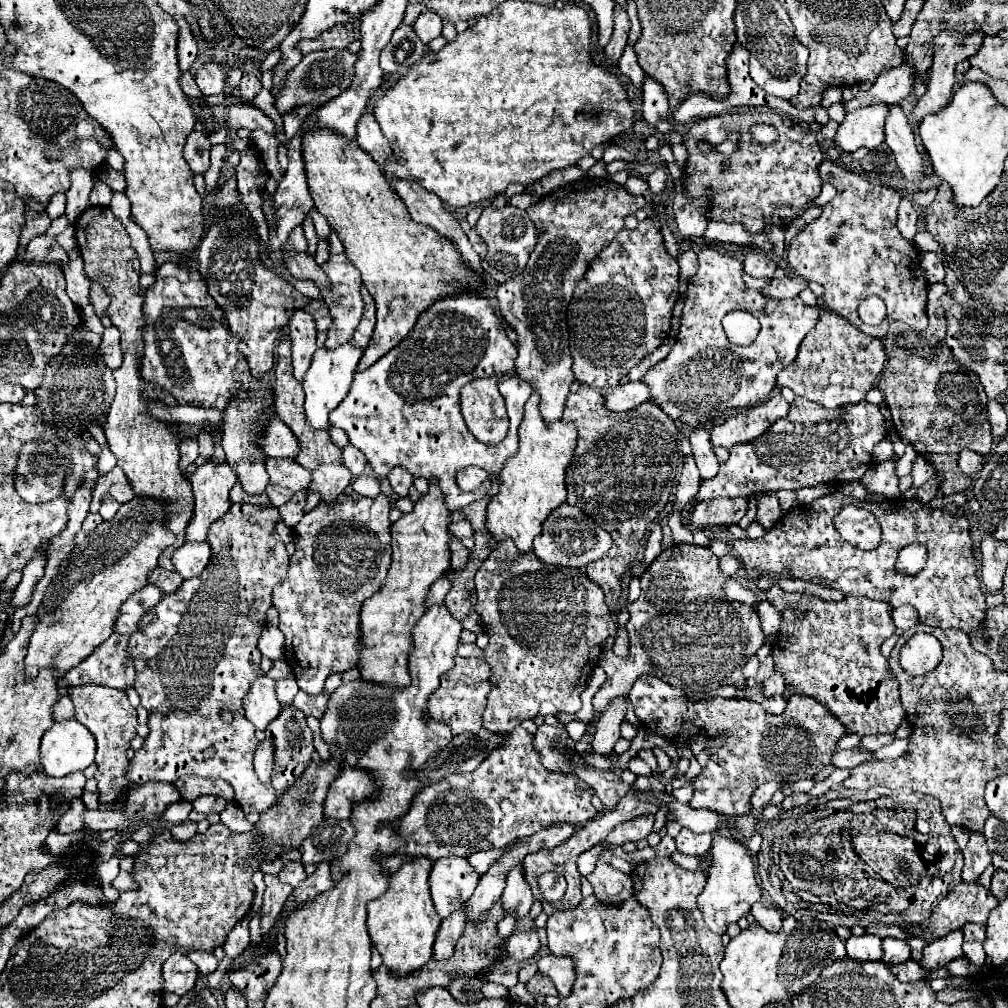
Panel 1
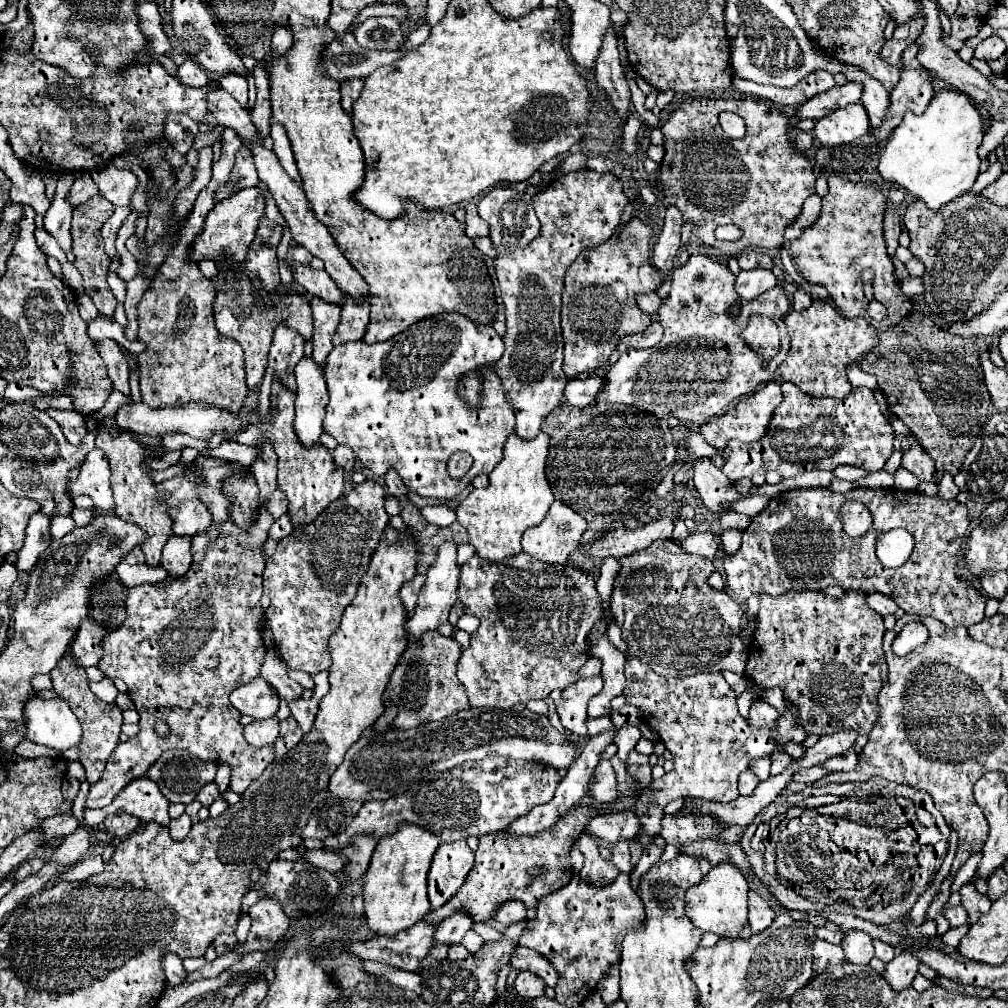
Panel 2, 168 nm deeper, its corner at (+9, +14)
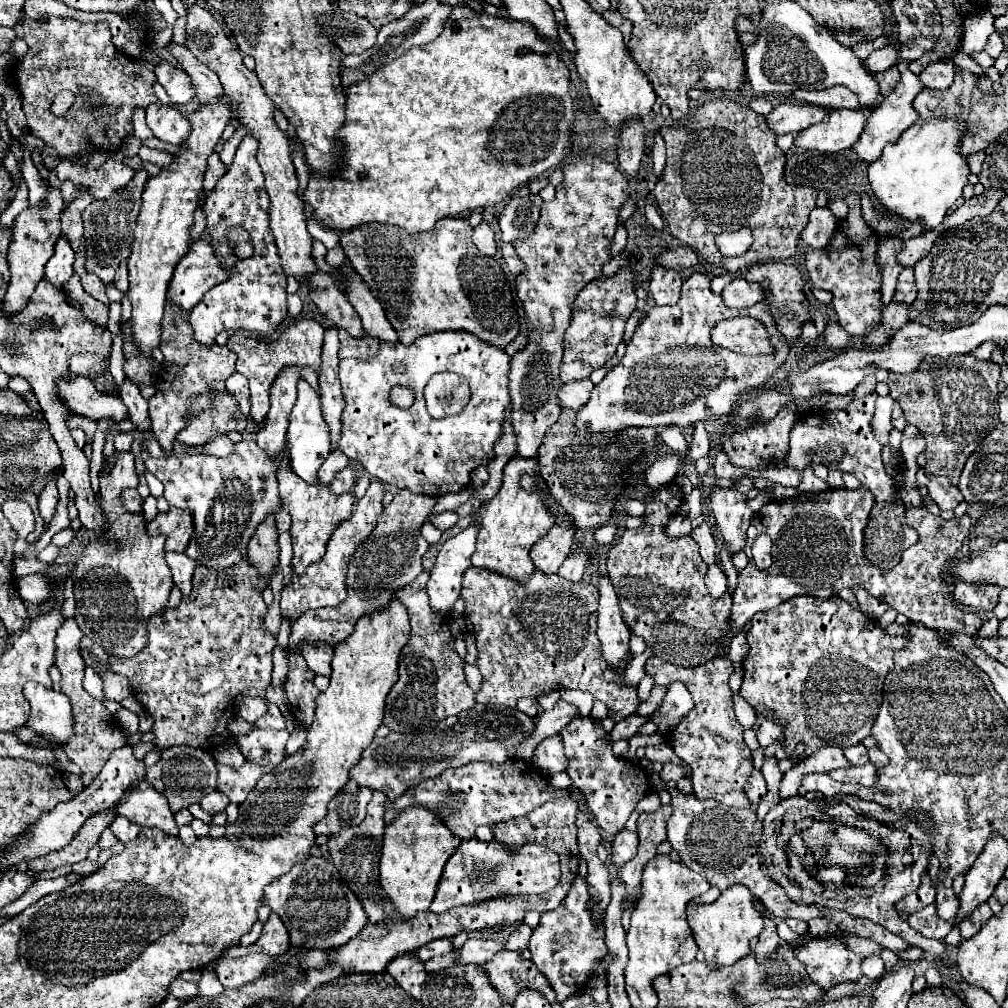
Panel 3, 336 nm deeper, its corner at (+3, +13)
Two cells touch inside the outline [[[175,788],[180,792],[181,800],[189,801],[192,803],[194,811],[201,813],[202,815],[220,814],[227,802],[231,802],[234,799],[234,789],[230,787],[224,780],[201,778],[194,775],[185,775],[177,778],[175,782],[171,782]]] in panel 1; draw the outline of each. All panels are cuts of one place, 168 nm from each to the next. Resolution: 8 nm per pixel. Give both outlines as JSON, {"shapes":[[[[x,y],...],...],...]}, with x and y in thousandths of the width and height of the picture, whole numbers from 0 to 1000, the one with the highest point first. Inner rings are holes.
{"shapes":[[[[184,769],[170,776],[179,786],[180,794],[191,796],[194,792],[203,789],[220,791],[225,796],[232,793],[232,783],[222,774],[199,772],[192,769]]],[[[203,789],[194,792],[194,794],[190,796],[190,801],[192,805],[200,809],[210,808],[211,806],[218,808],[218,806],[222,804],[224,797],[225,794],[222,794],[220,791]]]]}

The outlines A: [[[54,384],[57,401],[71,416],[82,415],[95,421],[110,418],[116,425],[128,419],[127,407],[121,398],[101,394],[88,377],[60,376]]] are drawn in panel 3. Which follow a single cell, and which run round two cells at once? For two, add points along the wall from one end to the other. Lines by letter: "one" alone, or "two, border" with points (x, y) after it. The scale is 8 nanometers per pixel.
A: one

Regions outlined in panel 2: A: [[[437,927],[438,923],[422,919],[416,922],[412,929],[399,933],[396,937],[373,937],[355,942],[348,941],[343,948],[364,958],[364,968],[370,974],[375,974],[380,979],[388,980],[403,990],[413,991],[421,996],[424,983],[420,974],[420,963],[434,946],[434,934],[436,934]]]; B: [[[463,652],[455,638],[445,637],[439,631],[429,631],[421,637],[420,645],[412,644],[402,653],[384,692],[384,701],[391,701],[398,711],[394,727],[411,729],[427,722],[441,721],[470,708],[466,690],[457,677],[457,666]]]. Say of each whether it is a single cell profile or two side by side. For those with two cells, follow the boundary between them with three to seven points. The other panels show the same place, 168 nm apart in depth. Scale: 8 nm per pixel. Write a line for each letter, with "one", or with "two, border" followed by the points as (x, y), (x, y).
A: two, border (364, 961), (371, 959), (401, 969), (419, 971)
B: one

